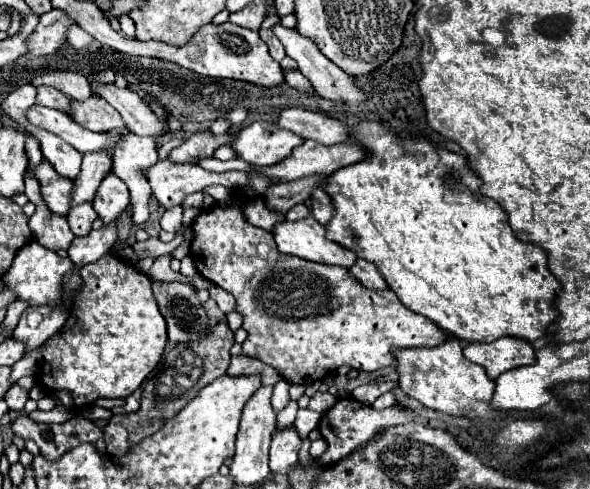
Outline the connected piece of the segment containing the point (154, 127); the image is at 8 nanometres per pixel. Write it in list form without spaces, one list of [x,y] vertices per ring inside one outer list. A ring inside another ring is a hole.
[[[94,83],[94,93],[104,97],[108,103],[112,103],[114,109],[120,111],[126,127],[136,135],[150,135],[158,137],[168,133],[168,129],[154,117],[154,113],[148,109],[144,99],[128,89],[128,87],[116,87],[116,83]]]

